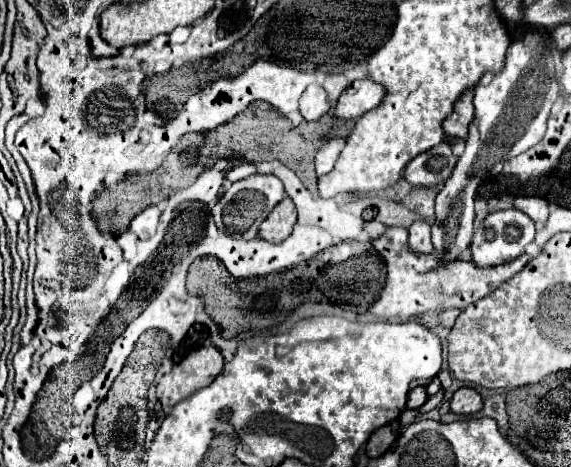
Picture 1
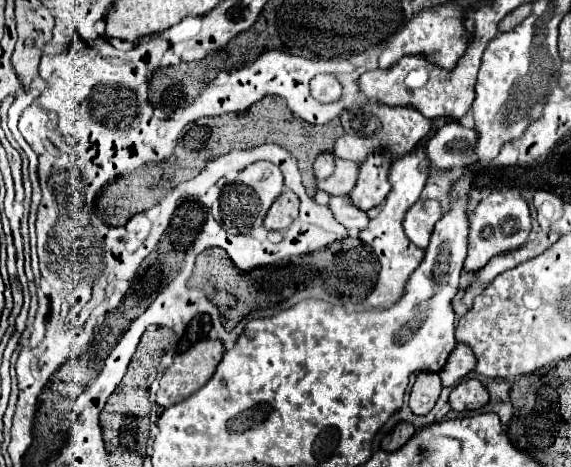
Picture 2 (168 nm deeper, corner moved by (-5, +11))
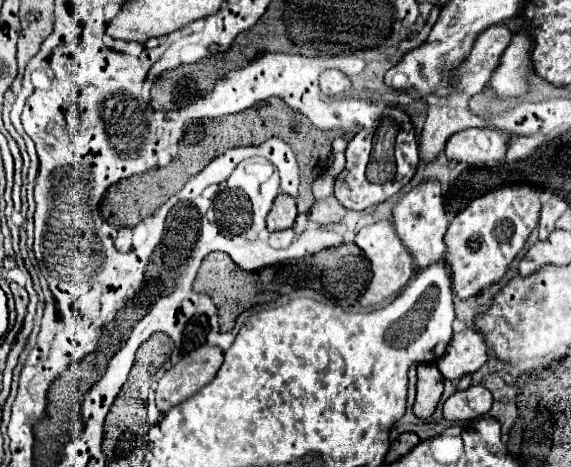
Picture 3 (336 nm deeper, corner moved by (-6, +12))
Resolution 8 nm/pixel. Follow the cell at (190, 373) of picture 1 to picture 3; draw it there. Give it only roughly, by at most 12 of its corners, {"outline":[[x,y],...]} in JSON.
{"outline":[[218,346],[180,358],[156,386],[168,412],[194,396],[222,366]]}

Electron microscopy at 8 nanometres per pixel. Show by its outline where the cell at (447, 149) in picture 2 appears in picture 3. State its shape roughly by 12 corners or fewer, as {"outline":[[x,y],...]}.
{"outline":[[494,128],[454,134],[446,156],[470,166],[502,161],[510,136]]}

